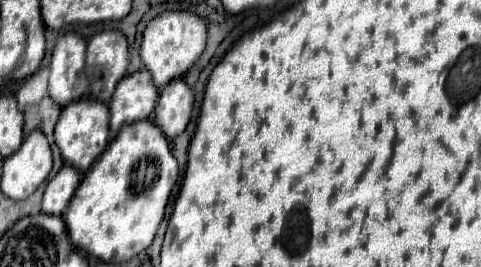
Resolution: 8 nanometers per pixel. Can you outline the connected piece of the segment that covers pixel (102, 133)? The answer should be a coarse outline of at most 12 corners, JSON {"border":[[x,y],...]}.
{"border":[[108,105],[62,107],[54,131],[64,163],[86,173],[110,139]]}

